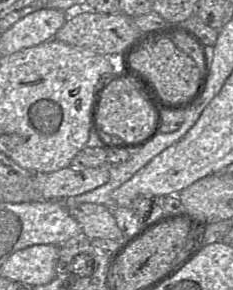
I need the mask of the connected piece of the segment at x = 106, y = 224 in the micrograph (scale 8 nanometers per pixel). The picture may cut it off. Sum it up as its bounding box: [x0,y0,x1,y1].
[69,202,125,242]

